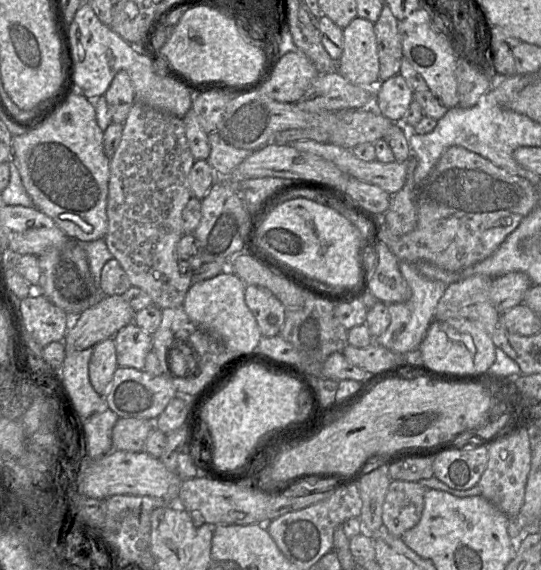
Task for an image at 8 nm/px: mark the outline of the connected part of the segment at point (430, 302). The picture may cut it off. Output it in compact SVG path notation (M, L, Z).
M399 262L399 269L411 289L411 297L405 302L387 304L390 324L382 335L374 338L374 343L400 354L416 354L421 341L434 320L435 309L448 285L442 281L422 276L410 262Z

